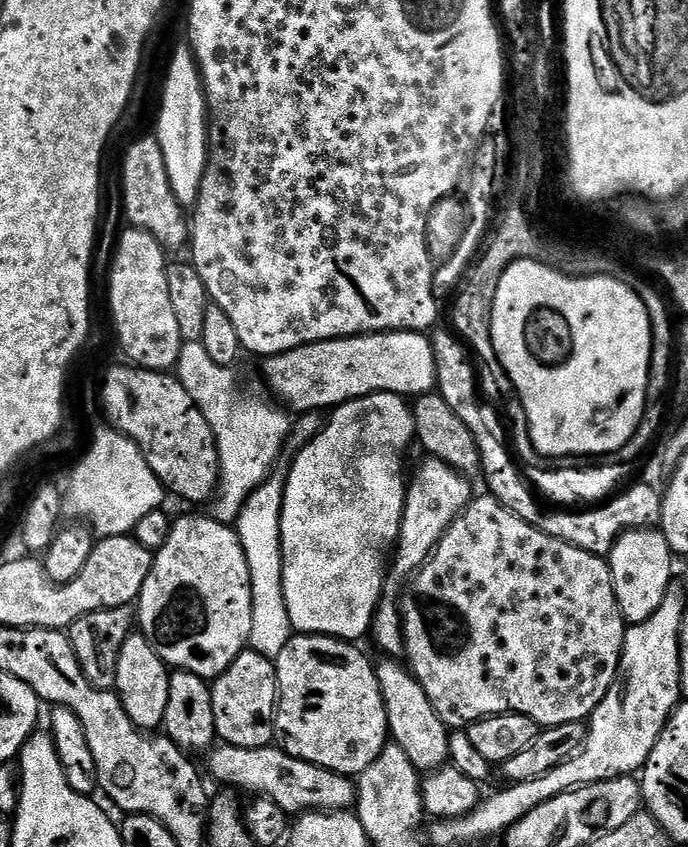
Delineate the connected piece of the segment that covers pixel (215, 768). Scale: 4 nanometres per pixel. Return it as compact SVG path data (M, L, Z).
M221 743L207 753L206 759L209 774L220 786L231 786L241 793L256 792L252 794L273 800L283 812L289 814L346 812L356 803L356 785L349 777L294 758L279 746L239 748Z

